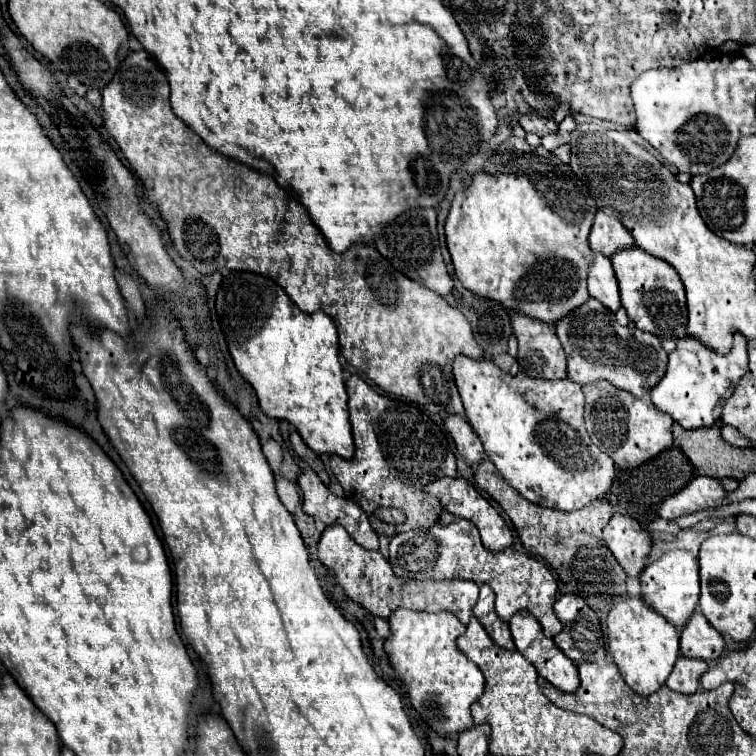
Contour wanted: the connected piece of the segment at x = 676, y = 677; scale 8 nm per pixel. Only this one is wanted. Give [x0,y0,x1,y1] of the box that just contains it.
[666,655,708,693]

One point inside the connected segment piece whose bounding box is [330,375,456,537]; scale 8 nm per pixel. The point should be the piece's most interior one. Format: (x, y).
(398, 449)

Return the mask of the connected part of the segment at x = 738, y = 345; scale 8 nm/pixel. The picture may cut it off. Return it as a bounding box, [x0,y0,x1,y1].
[650,333,748,429]

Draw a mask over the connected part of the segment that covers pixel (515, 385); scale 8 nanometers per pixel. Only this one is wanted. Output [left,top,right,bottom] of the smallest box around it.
[452,355,614,511]

